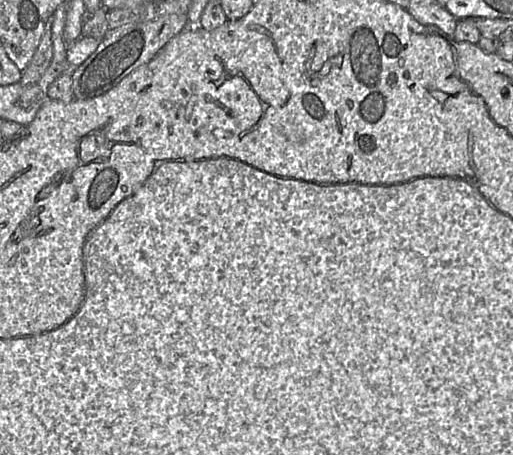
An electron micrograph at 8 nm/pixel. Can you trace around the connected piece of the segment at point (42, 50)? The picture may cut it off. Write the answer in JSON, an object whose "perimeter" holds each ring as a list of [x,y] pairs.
{"perimeter":[[[53,16],[47,20],[40,44],[38,45],[30,64],[22,72],[20,83],[23,86],[31,86],[38,82],[52,61],[52,22]]]}

